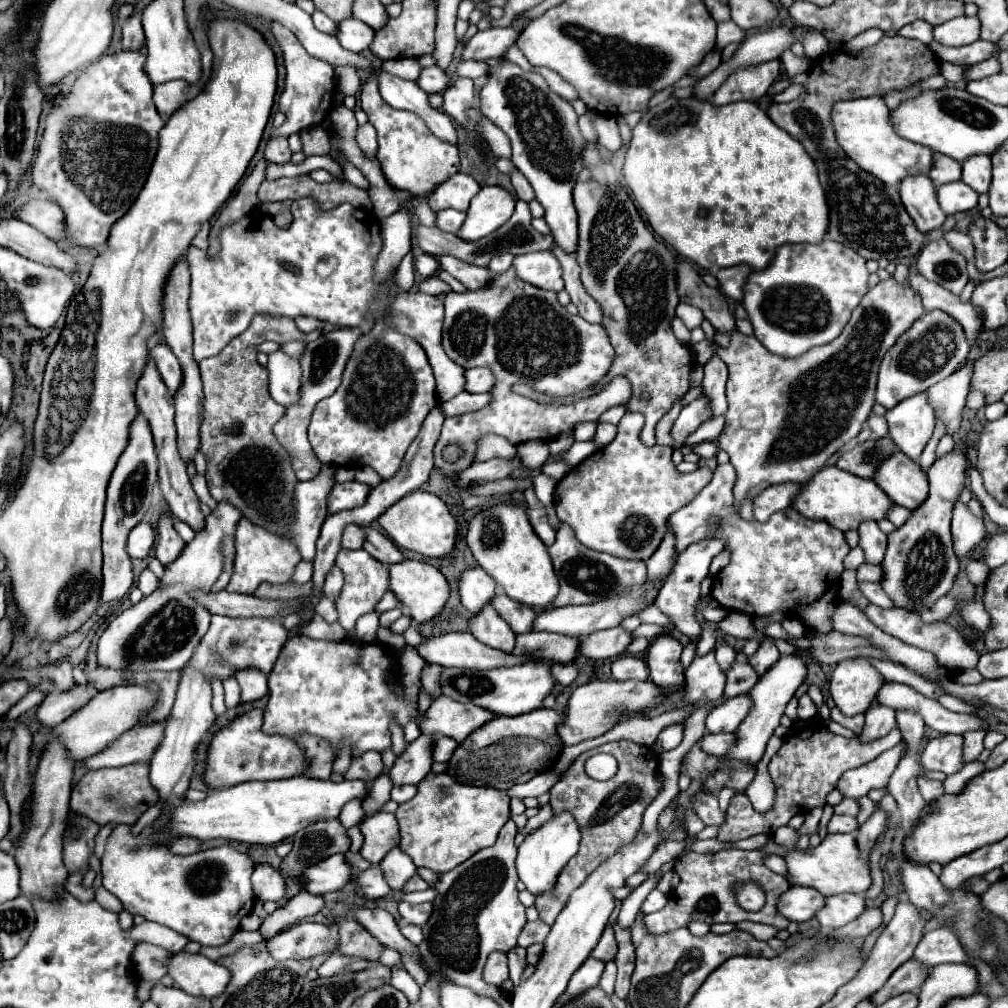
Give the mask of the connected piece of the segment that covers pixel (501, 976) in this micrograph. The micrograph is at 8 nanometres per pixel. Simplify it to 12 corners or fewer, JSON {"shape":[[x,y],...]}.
{"shape":[[494,951],[482,977],[492,985],[508,979],[506,953]]}

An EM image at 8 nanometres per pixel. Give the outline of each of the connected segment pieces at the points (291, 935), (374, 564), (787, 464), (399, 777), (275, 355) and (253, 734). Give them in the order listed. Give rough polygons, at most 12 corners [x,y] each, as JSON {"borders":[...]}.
{"borders":[[[302,921],[266,939],[278,961],[338,951],[330,927]],[[366,551],[338,553],[344,589],[338,623],[354,639],[356,619],[388,591],[388,567]],[[894,279],[800,357],[732,331],[718,447],[736,507],[860,433],[920,315]],[[420,735],[390,769],[394,785],[420,783],[438,737]],[[282,347],[268,353],[270,395],[284,407],[300,395],[302,369]],[[264,711],[212,737],[202,777],[222,789],[304,775],[304,747],[264,733]]]}

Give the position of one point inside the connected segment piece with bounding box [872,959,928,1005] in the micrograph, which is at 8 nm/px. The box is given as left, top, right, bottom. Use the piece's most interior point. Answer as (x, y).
(909, 977)

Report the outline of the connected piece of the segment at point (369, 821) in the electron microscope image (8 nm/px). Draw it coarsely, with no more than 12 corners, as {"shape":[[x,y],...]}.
{"shape":[[392,813],[364,817],[360,853],[372,865],[400,843]]}

